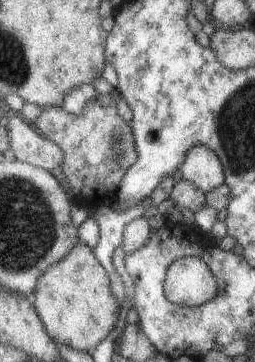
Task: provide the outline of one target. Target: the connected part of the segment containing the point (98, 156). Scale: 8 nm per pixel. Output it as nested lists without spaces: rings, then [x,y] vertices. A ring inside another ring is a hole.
[[[100,95],[96,101],[91,101],[82,115],[72,115],[66,113],[61,107],[47,107],[42,111],[36,121],[31,123],[39,134],[54,142],[63,151],[64,159],[62,169],[64,172],[65,184],[67,189],[72,191],[70,199],[79,207],[86,209],[96,209],[103,205],[114,202],[121,188],[122,180],[125,178],[130,166],[120,166],[118,158],[113,152],[113,133],[118,130],[120,133],[128,134],[132,138],[131,122],[126,122],[120,117],[117,110],[117,102],[110,95]]]

